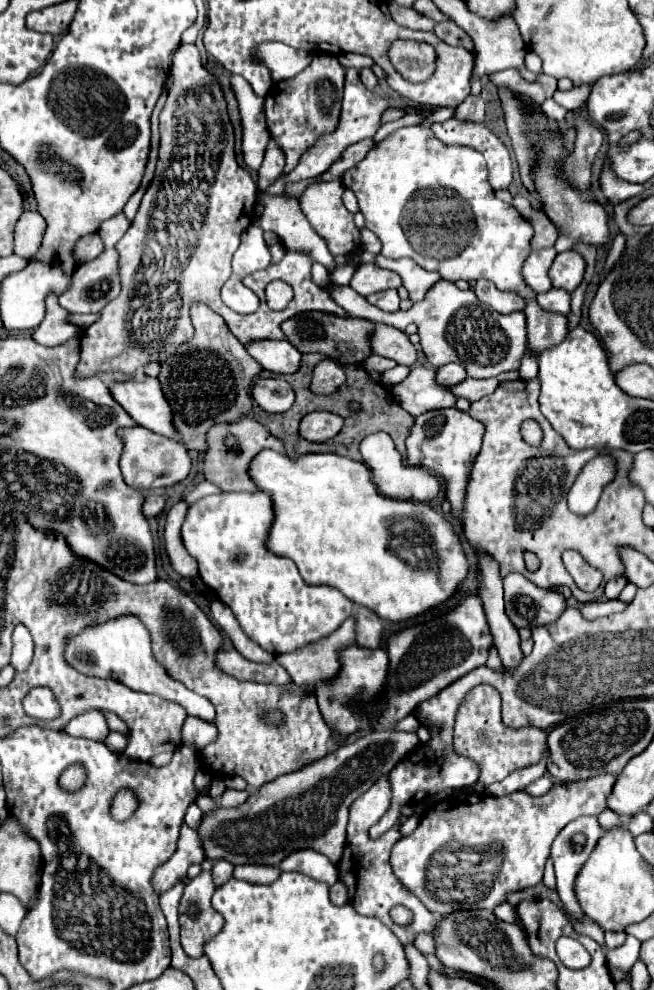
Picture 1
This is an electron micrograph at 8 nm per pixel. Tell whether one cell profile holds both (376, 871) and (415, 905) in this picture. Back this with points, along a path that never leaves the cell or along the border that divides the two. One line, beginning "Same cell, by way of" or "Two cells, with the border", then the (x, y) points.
Same cell, by way of (391, 890)

